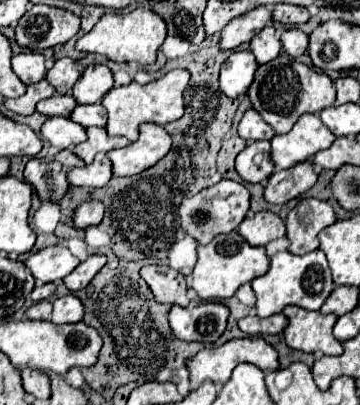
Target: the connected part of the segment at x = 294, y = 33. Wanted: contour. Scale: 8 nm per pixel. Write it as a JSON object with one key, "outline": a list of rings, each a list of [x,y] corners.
{"outline":[[[298,27],[294,29],[286,29],[282,33],[282,47],[290,57],[300,57],[306,49],[308,49],[308,35],[304,31],[300,31]]]}

